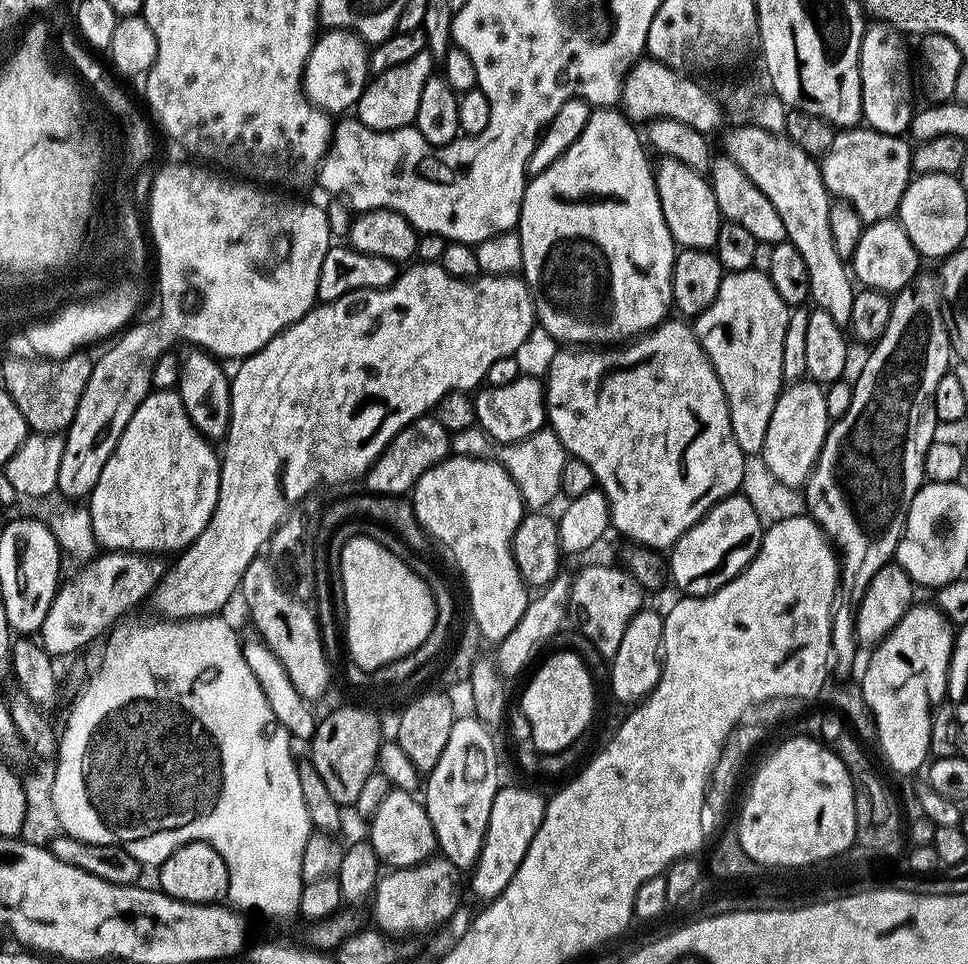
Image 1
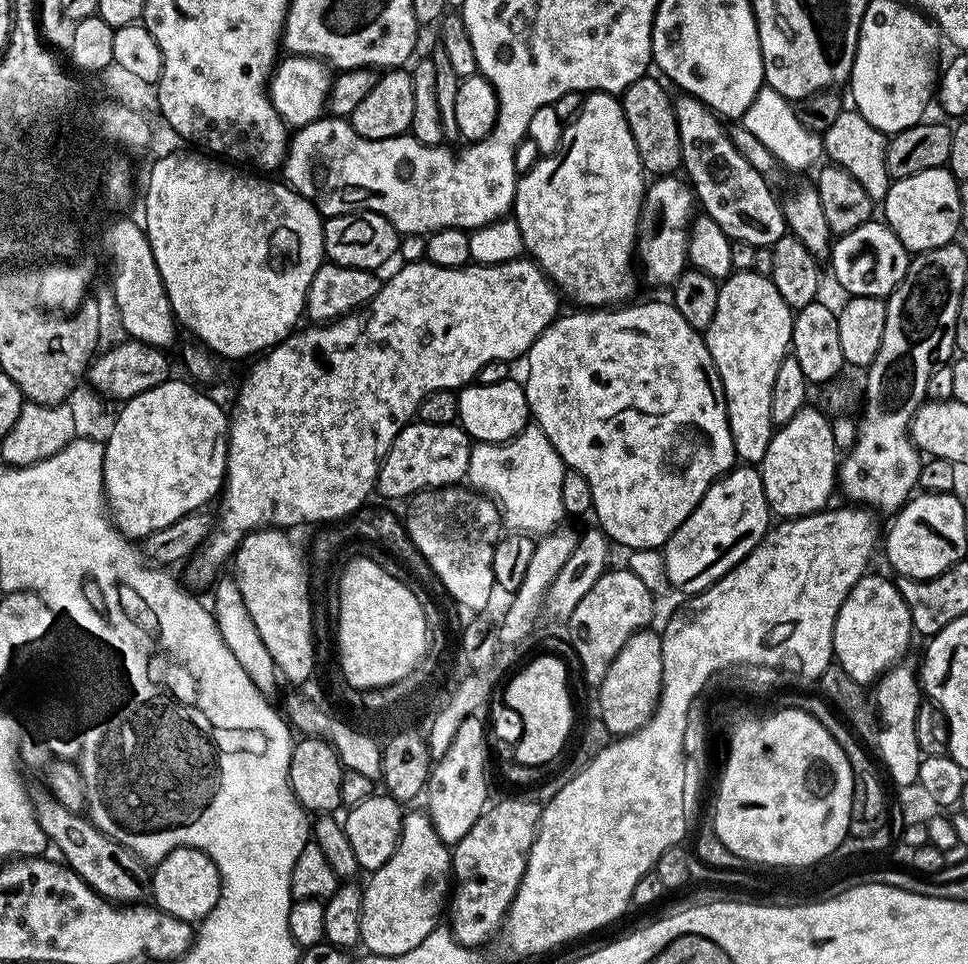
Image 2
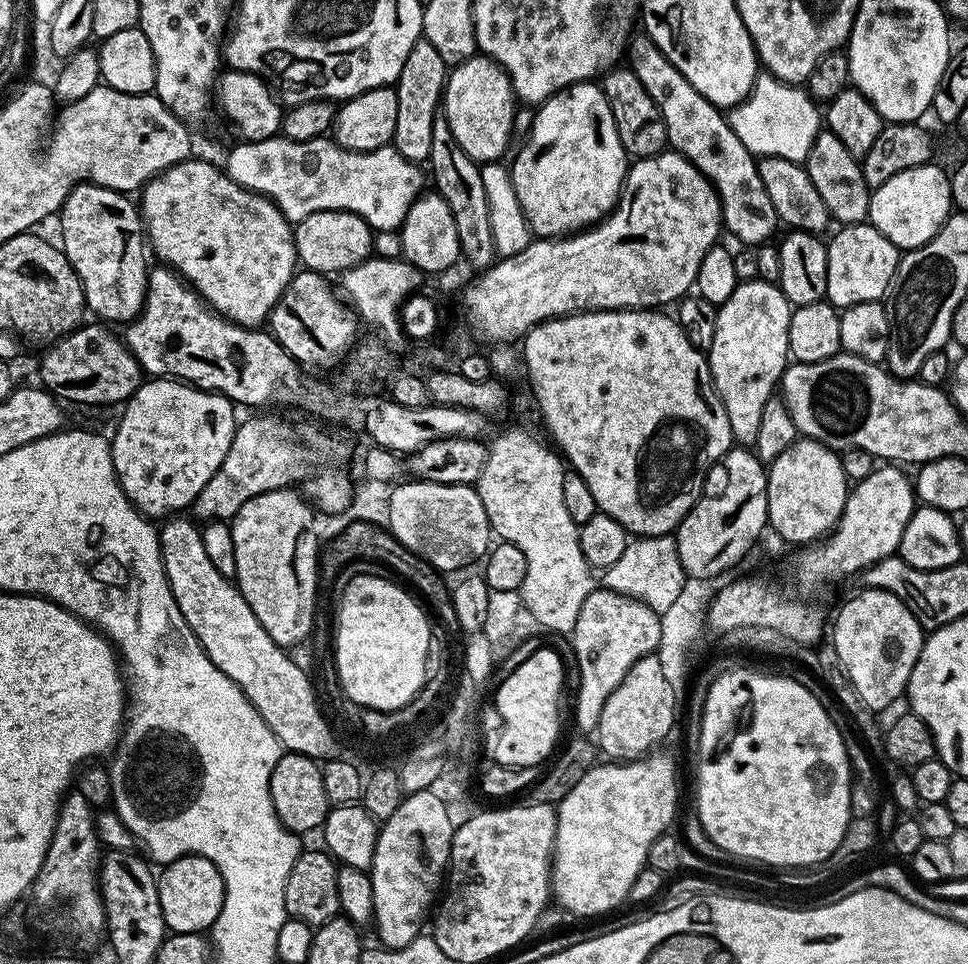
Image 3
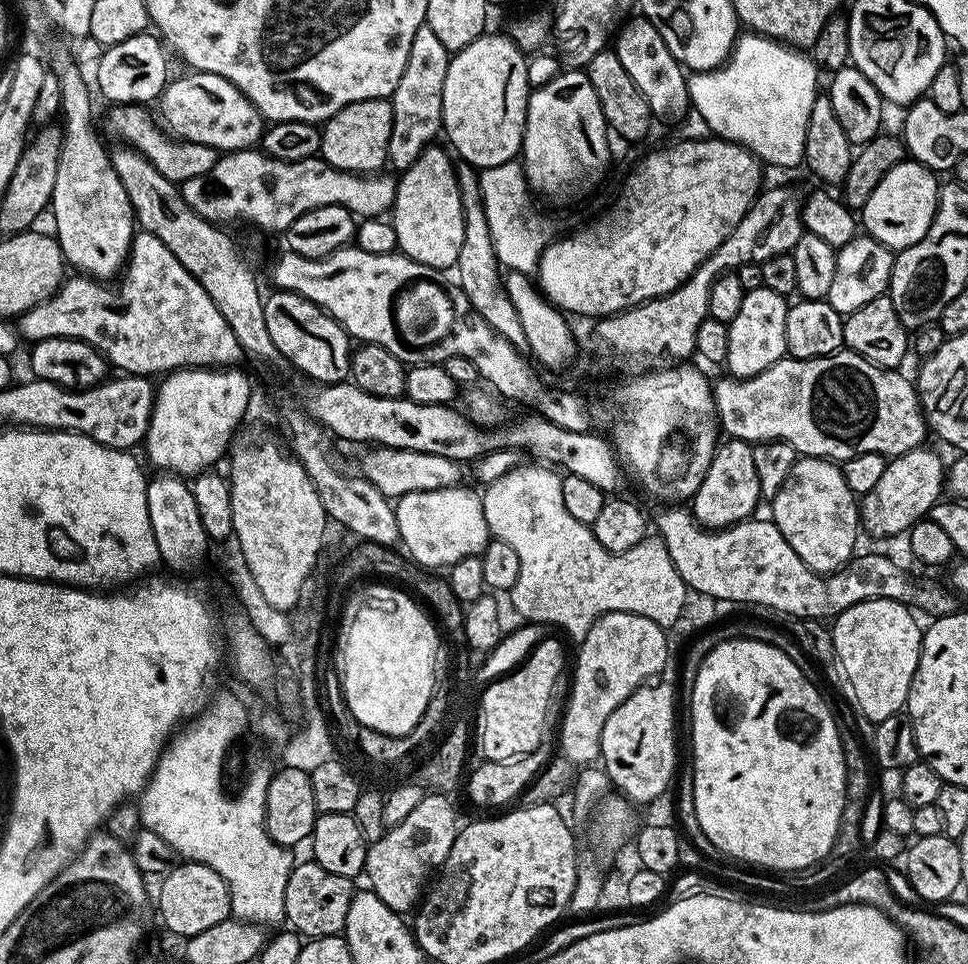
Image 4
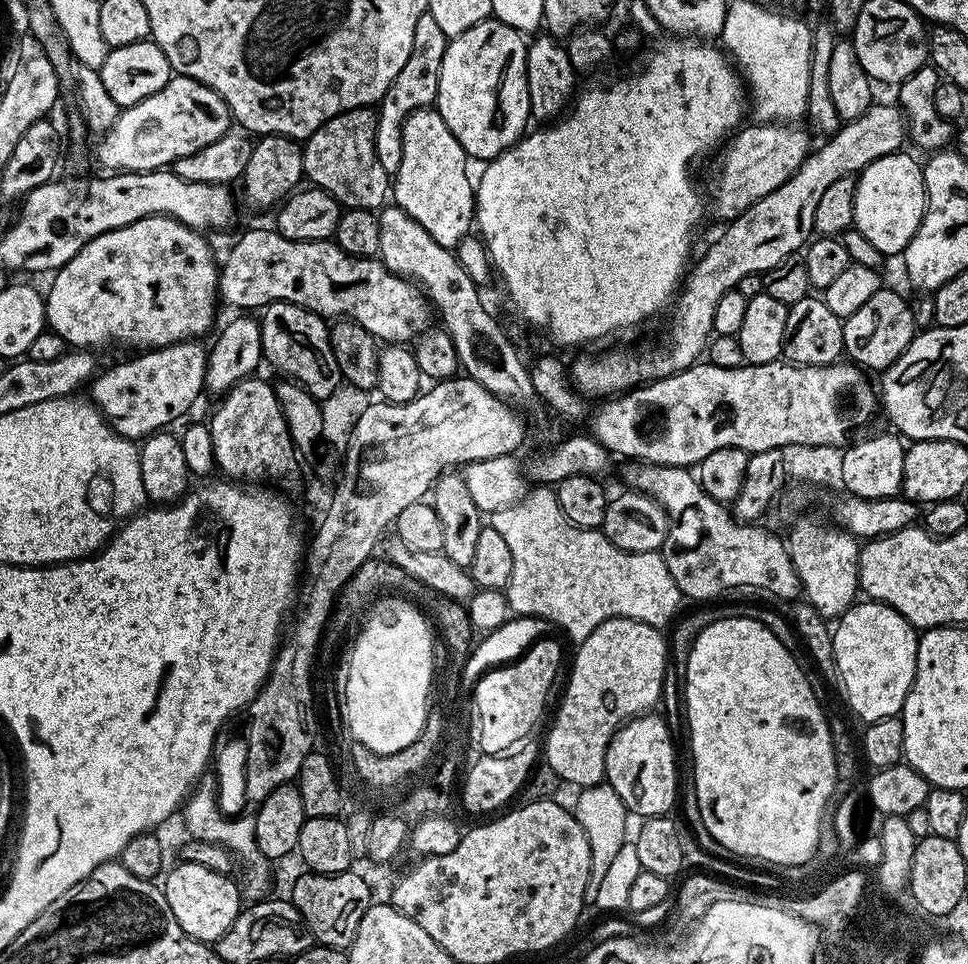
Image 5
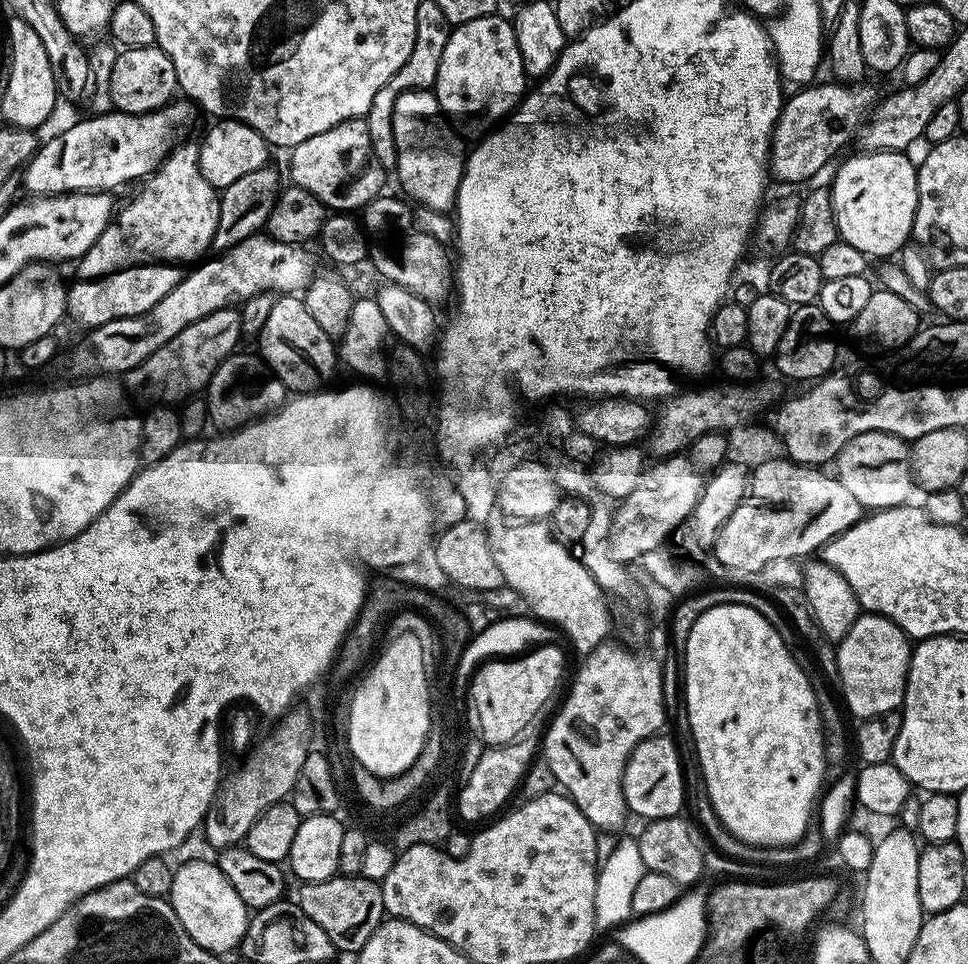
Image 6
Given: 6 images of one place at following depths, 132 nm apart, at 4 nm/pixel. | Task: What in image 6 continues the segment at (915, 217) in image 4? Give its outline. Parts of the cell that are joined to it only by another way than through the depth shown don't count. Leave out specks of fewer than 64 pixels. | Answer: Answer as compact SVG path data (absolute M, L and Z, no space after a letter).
M866 152L852 156L830 183L836 234L869 258L892 258L909 243L916 217L917 169L904 152Z

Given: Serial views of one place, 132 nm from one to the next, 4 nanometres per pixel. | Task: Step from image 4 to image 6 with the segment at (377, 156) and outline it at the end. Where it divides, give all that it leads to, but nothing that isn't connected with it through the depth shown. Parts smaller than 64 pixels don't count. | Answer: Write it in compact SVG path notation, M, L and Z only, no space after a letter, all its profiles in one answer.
M367 119L347 120L330 130L322 130L322 134L314 134L314 138L306 138L297 148L291 149L288 160L288 172L292 175L291 183L295 187L306 190L324 204L325 209L335 210L337 213L352 214L363 209L364 205L381 195L385 173L372 159L370 146L370 130Z

